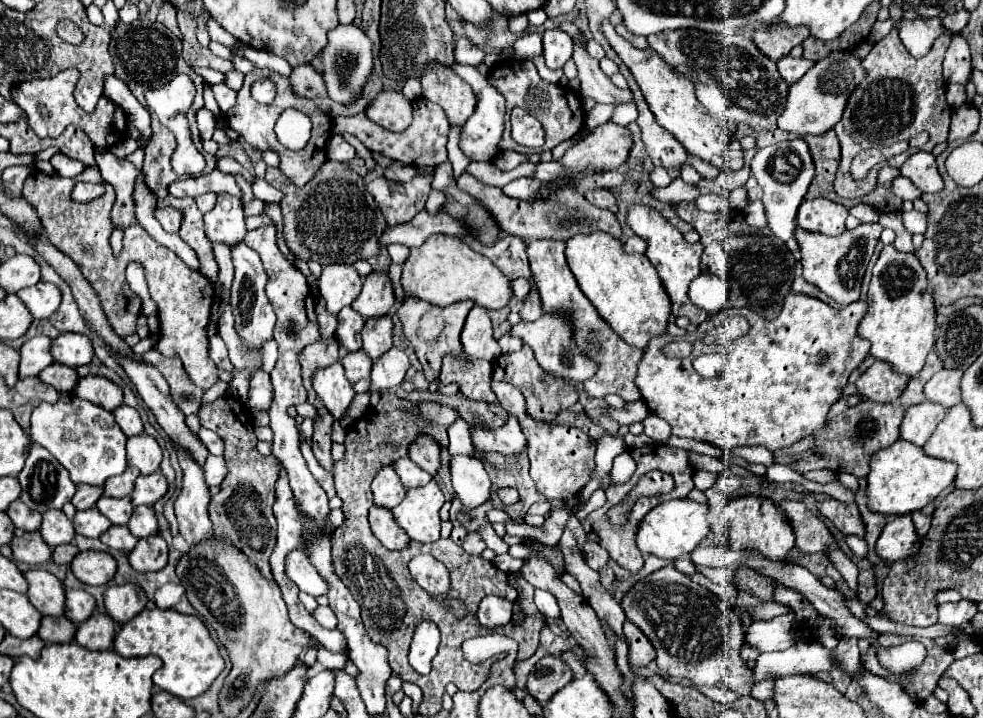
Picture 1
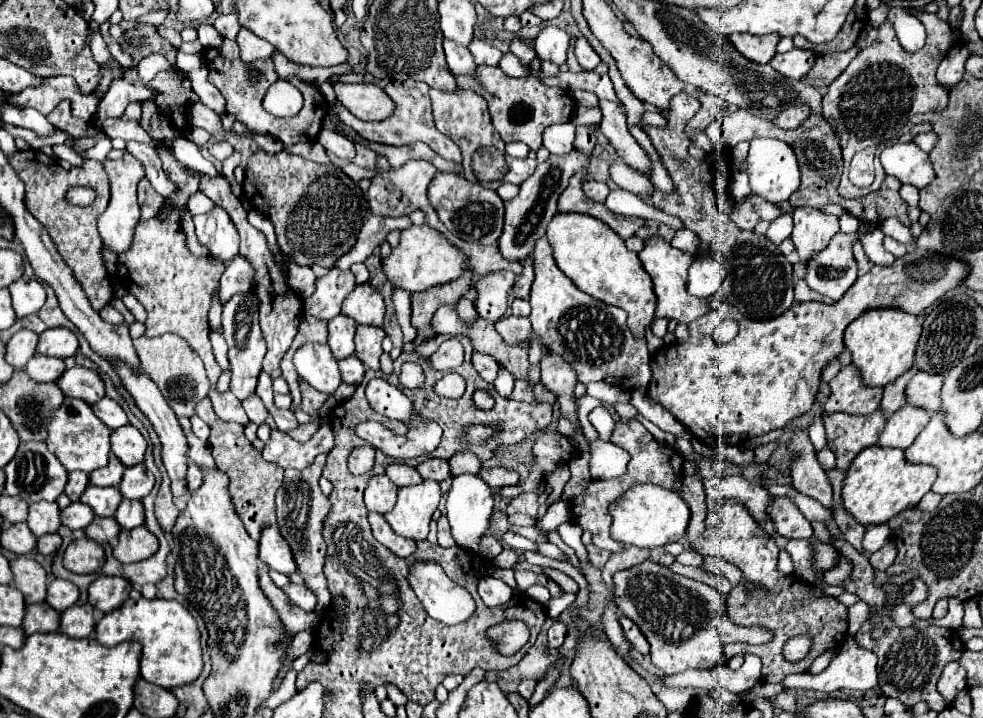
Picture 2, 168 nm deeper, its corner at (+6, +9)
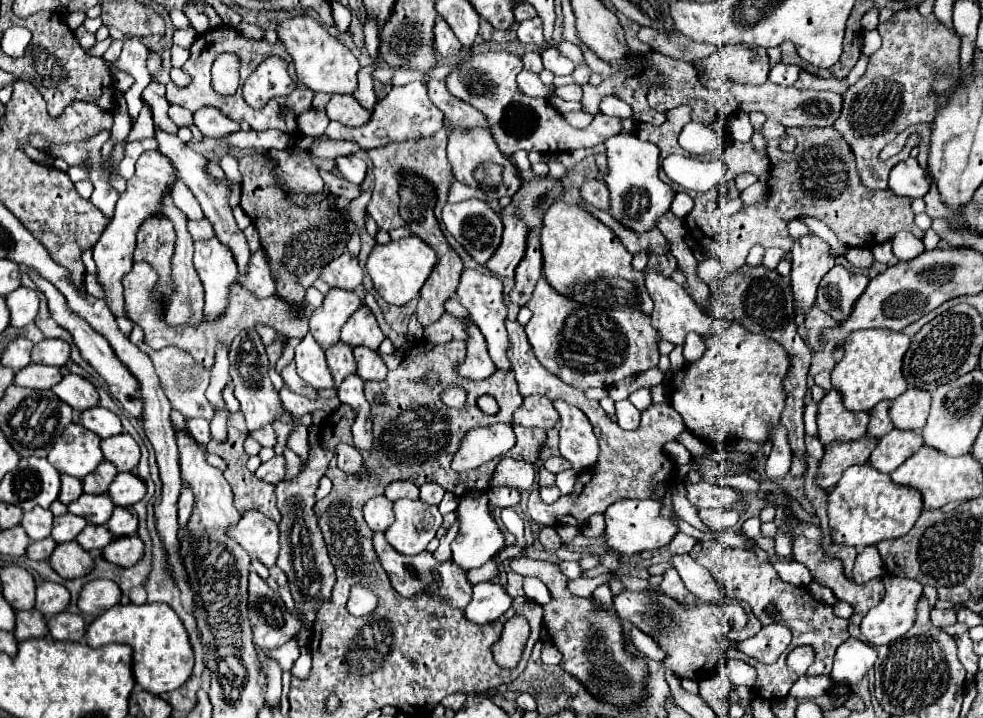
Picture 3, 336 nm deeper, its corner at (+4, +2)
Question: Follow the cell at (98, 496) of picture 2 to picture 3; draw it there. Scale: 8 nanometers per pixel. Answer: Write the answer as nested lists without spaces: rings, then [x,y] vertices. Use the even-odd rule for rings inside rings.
[[[83,493],[77,501],[73,501],[69,505],[69,513],[85,517],[89,523],[107,521],[113,515],[113,509],[115,509],[115,505],[113,505],[113,501],[109,499],[107,493],[103,493],[103,495]]]

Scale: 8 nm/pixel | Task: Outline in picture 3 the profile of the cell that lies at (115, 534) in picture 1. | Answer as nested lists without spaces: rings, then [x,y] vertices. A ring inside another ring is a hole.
[[[91,523],[77,537],[79,545],[83,549],[87,549],[87,551],[91,551],[91,549],[103,549],[103,547],[107,547],[107,543],[111,539],[113,539],[113,535],[111,535],[111,531],[107,531],[105,525],[91,525]]]

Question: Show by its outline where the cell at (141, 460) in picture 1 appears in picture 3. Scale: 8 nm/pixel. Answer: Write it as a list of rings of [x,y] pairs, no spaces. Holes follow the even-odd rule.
[[[119,433],[119,435],[103,439],[101,451],[105,459],[117,467],[117,471],[133,471],[141,457],[139,445],[129,433]]]

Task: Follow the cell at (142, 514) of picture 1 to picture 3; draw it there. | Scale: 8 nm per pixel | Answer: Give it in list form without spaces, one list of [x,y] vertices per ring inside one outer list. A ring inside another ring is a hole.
[[[115,507],[111,519],[107,521],[107,527],[115,537],[133,535],[139,527],[139,517],[133,507]]]

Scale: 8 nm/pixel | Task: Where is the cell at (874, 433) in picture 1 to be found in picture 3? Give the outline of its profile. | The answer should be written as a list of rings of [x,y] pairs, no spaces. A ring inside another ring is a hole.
[[[863,435],[863,439],[855,439],[851,443],[825,445],[825,457],[819,465],[819,485],[831,491],[847,467],[863,465],[869,461],[869,455],[877,447],[877,443],[879,439],[871,439],[871,435]]]

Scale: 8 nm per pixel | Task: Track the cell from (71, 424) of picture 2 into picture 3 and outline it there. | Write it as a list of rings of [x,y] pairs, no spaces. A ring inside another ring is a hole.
[[[71,421],[63,435],[55,441],[47,459],[59,473],[83,479],[105,461],[101,437],[85,427],[79,427],[77,421]]]

